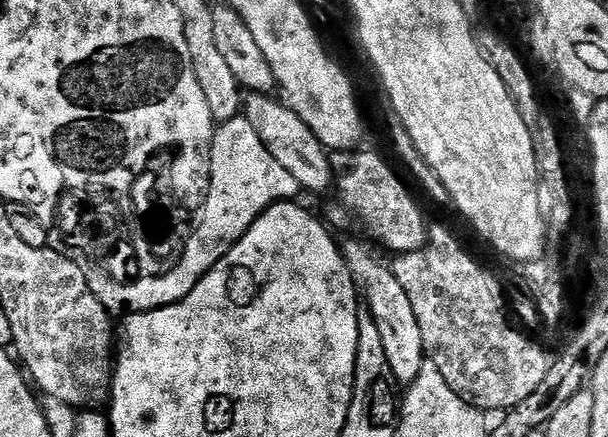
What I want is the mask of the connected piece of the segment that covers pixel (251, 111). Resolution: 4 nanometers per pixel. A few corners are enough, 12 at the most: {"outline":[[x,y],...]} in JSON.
{"outline":[[246,94],[243,118],[306,192],[334,186],[330,152],[291,108]]}

